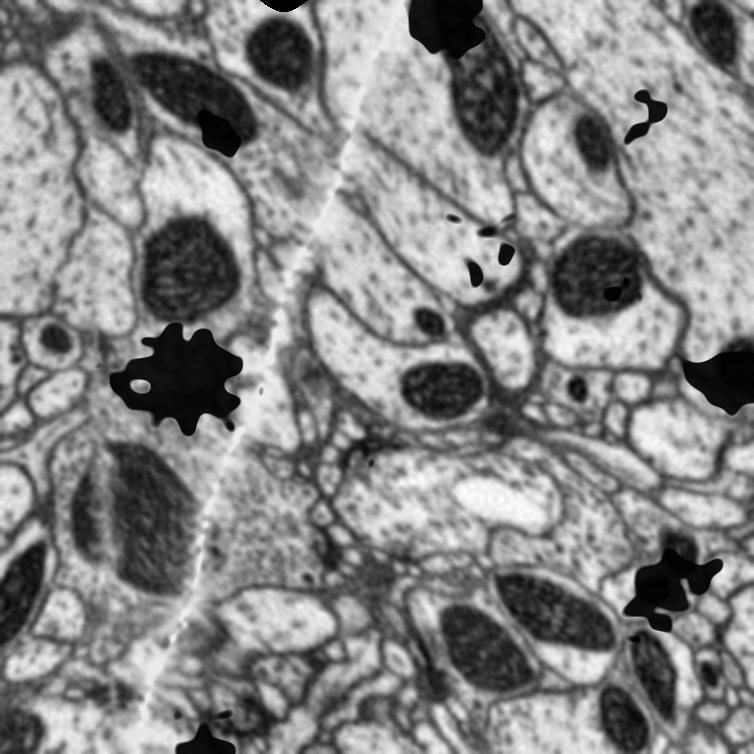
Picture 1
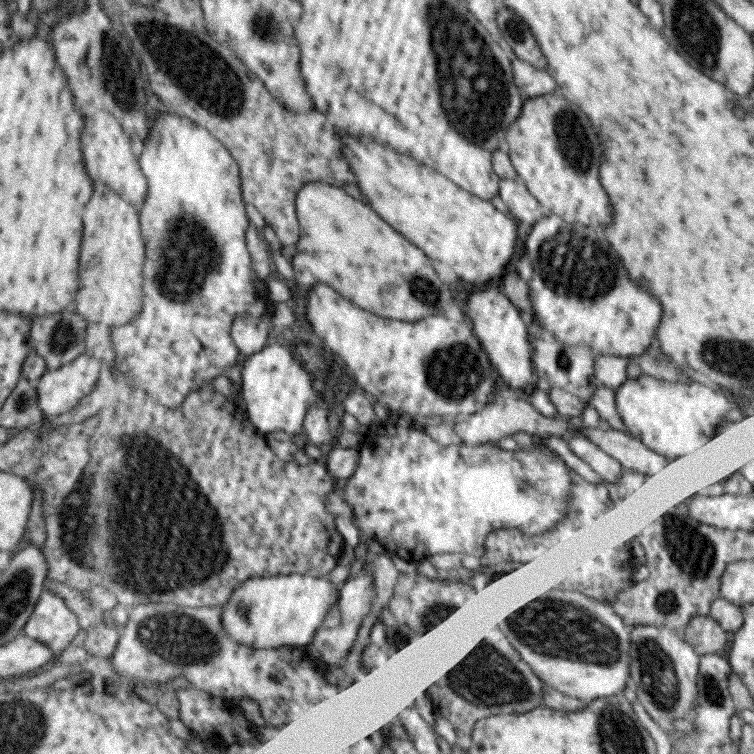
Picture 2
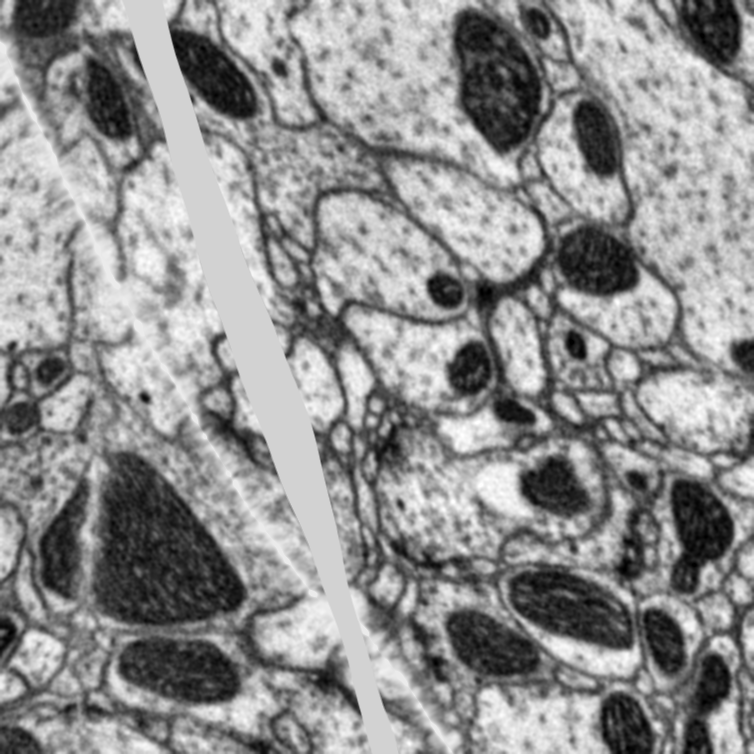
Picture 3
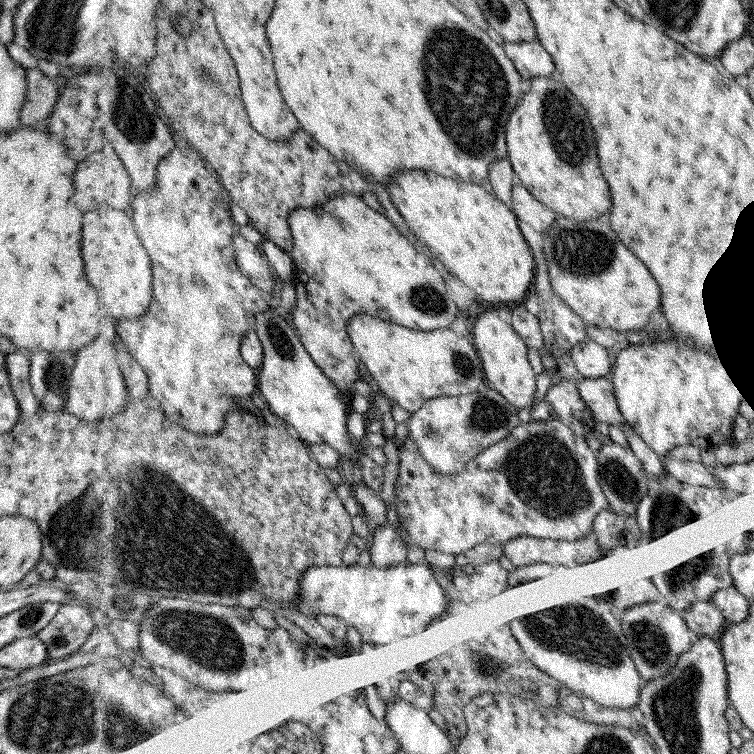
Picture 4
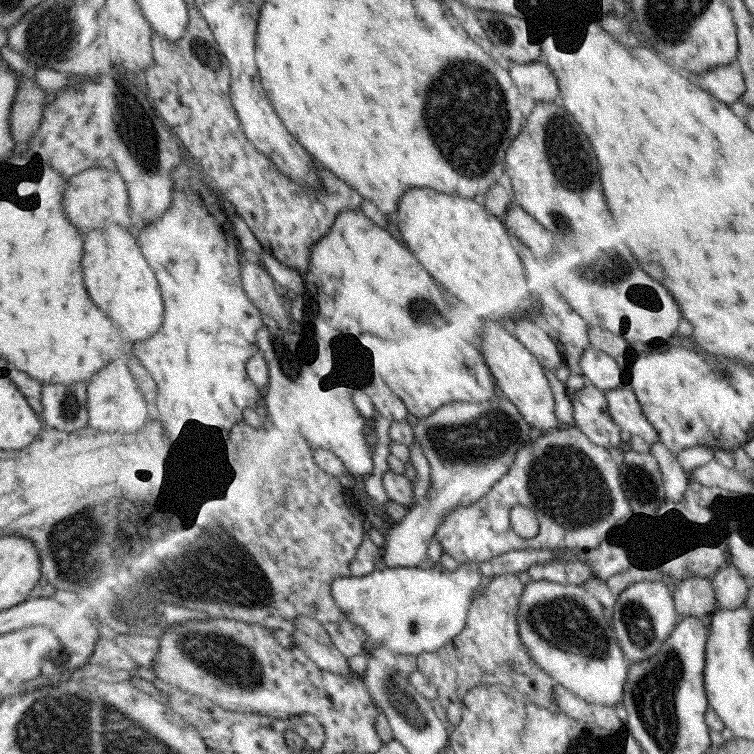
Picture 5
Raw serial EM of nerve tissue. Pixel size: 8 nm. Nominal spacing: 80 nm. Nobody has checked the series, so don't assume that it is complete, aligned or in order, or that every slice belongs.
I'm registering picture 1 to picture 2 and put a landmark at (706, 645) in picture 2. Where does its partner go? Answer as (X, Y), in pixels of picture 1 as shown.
(699, 632)

